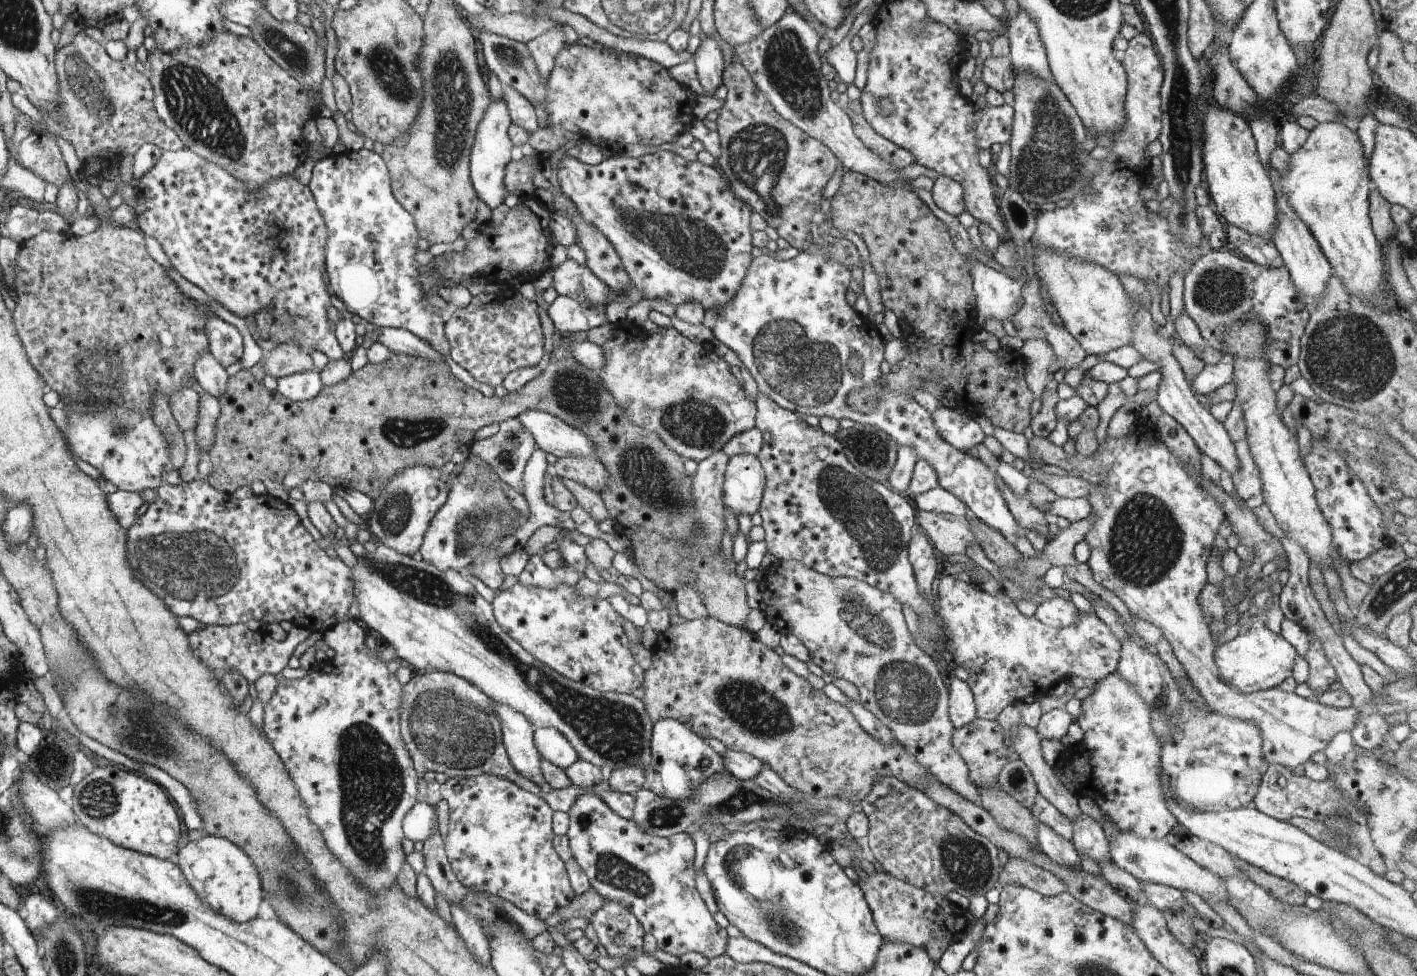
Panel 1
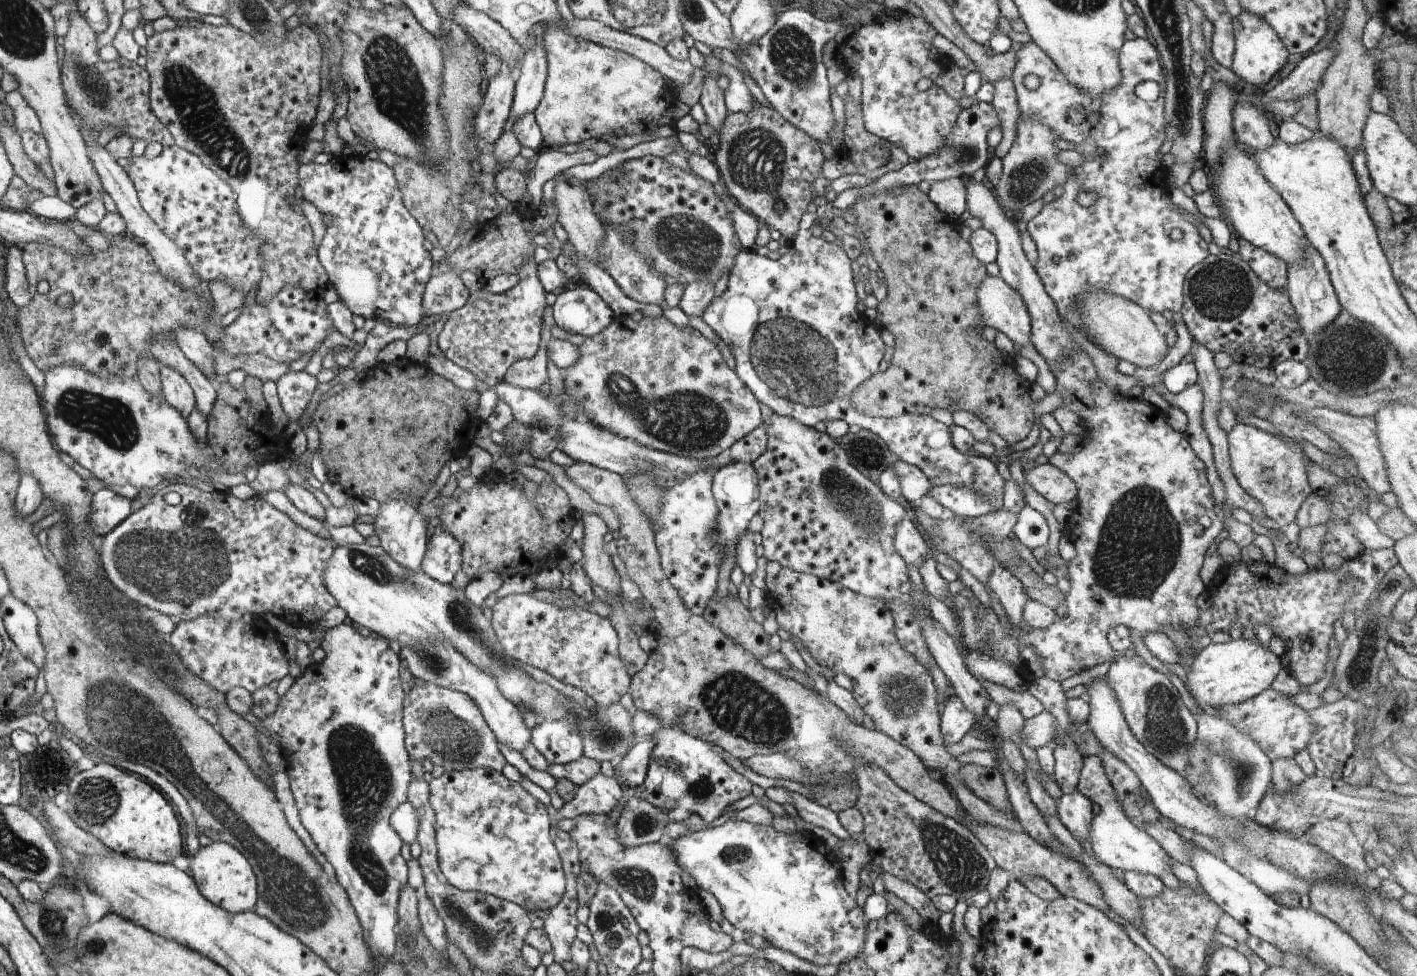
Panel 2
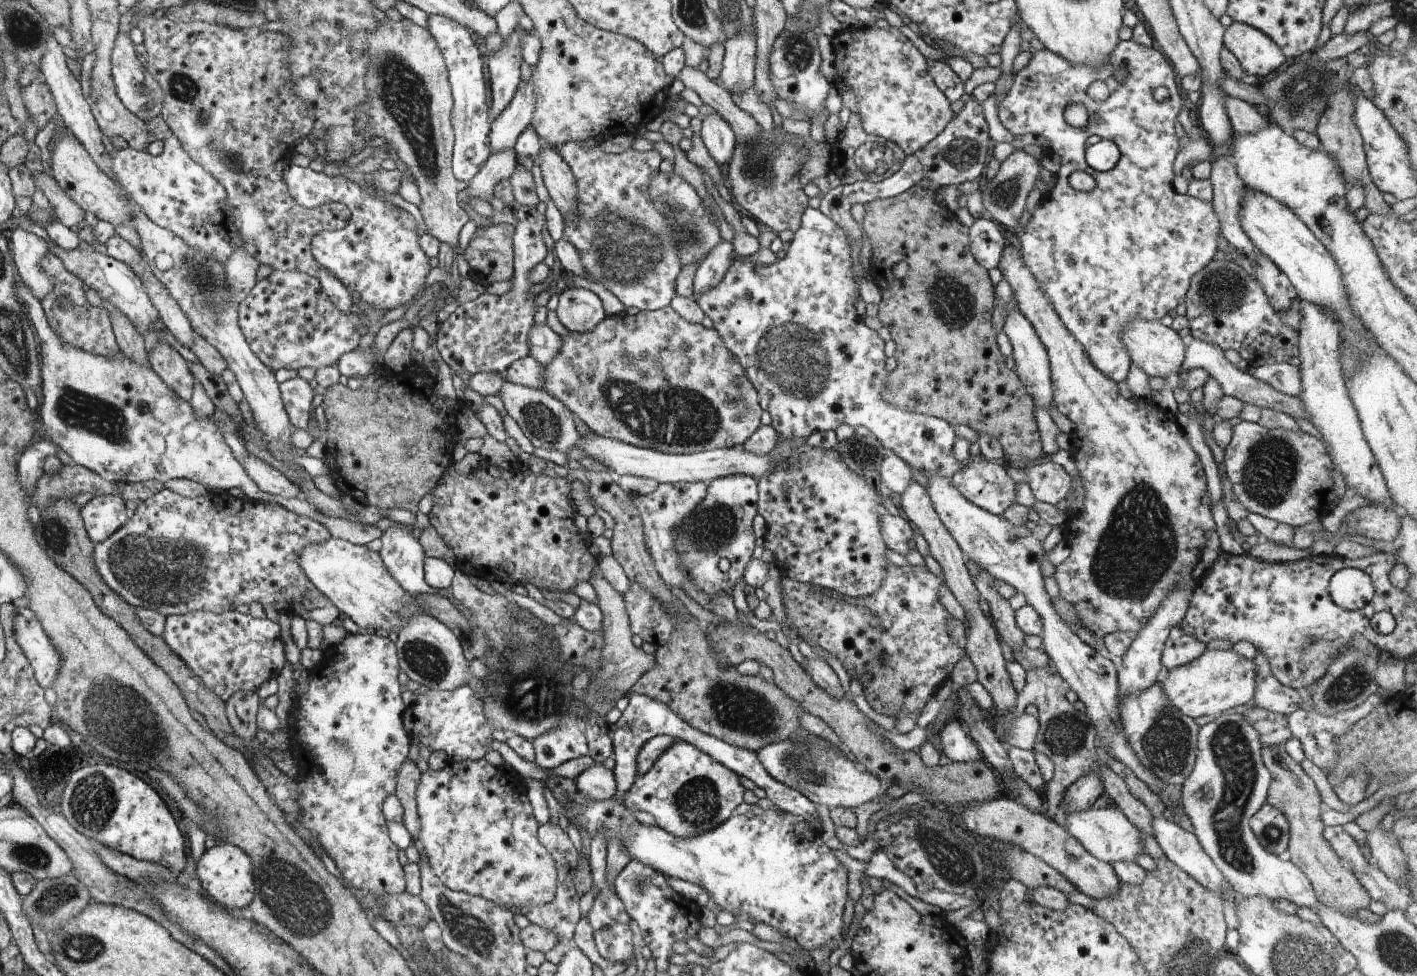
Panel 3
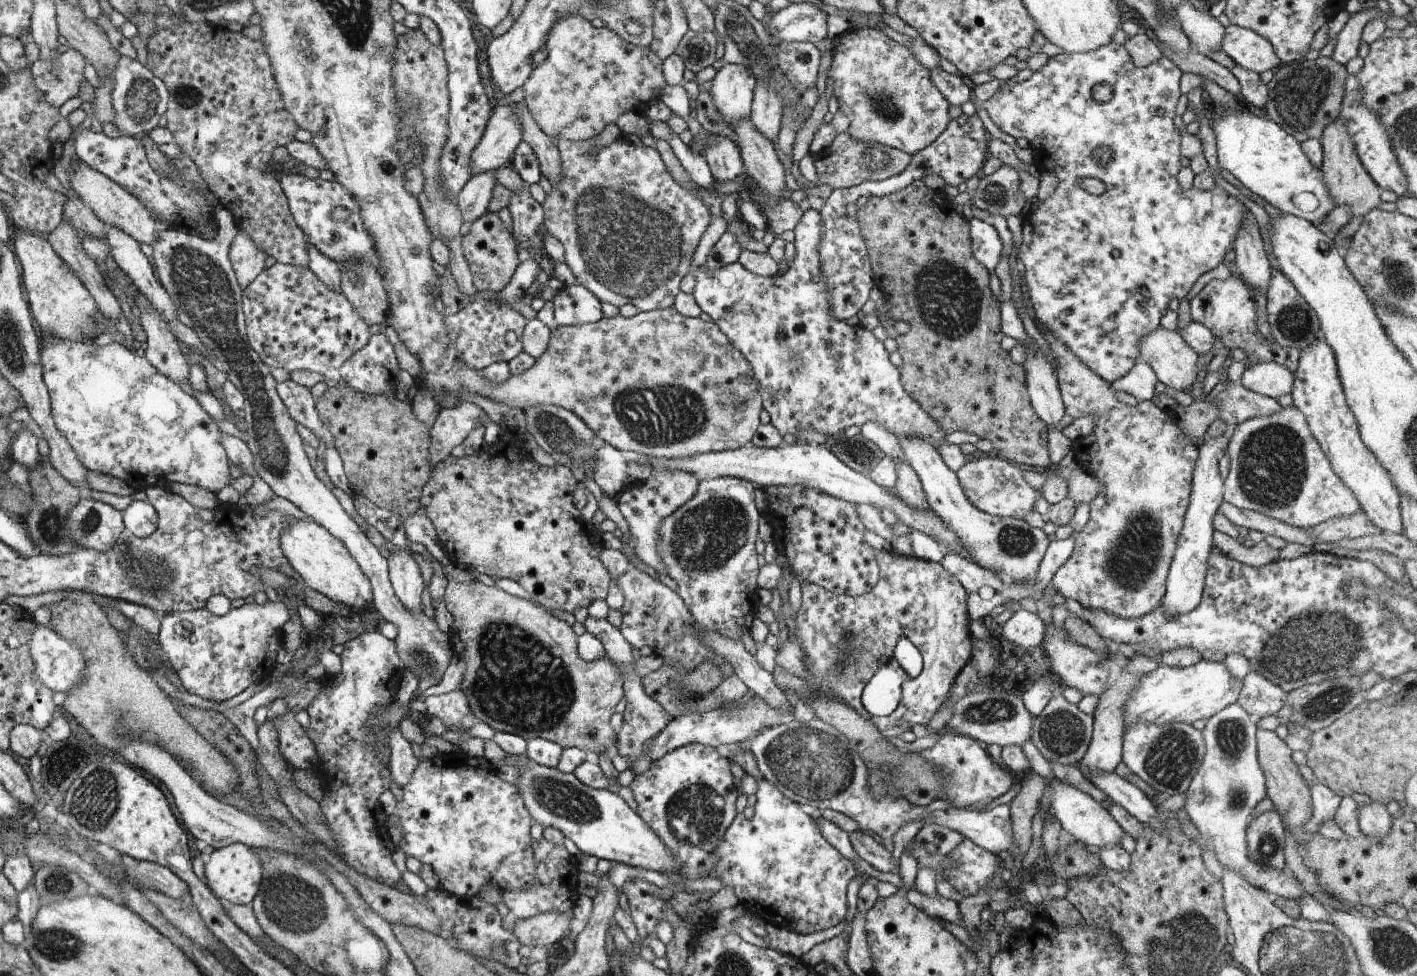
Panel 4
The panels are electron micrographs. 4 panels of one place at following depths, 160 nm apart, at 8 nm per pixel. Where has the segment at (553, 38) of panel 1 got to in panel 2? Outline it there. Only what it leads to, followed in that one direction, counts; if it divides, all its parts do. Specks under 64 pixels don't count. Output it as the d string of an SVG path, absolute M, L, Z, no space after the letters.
M537 41L530 50L526 50L522 61L522 74L516 83L513 94L512 113L506 130L513 131L516 118L523 114L534 113L543 98L547 78L546 50L541 41Z

